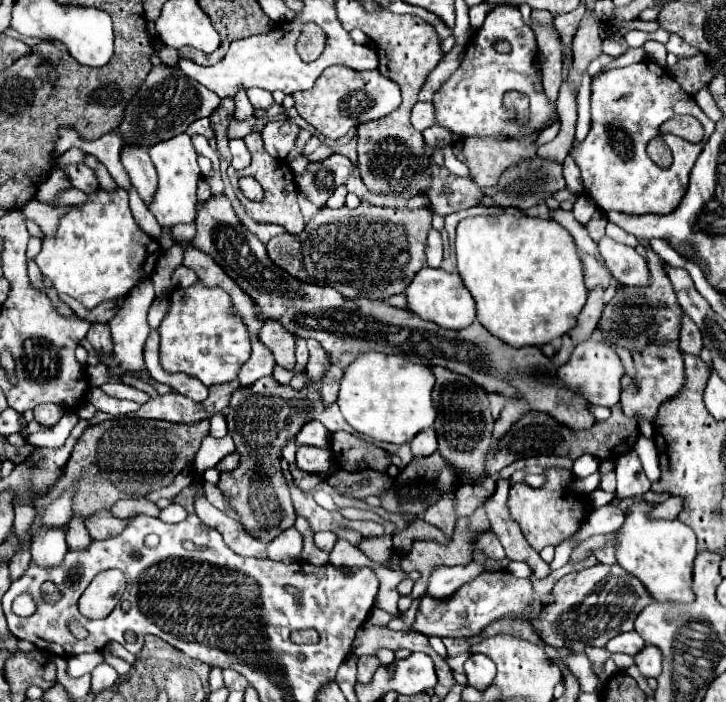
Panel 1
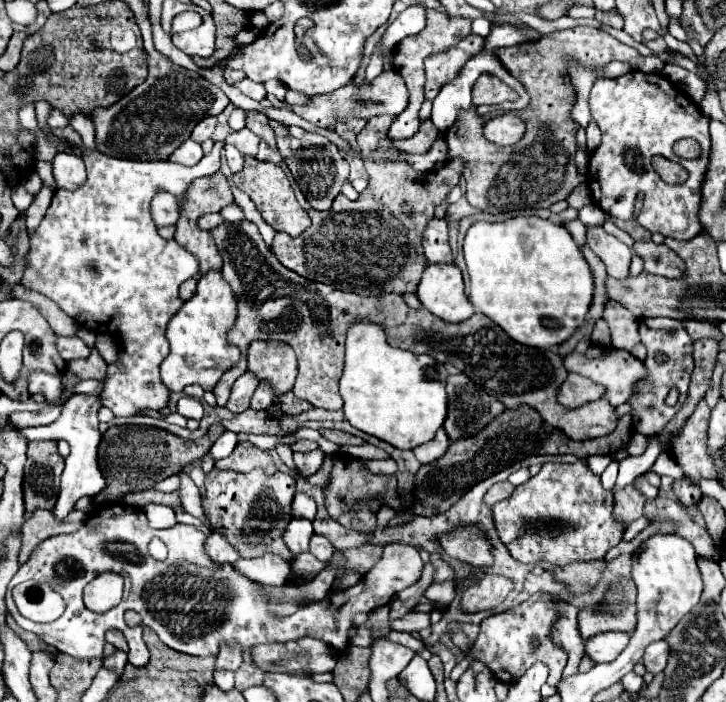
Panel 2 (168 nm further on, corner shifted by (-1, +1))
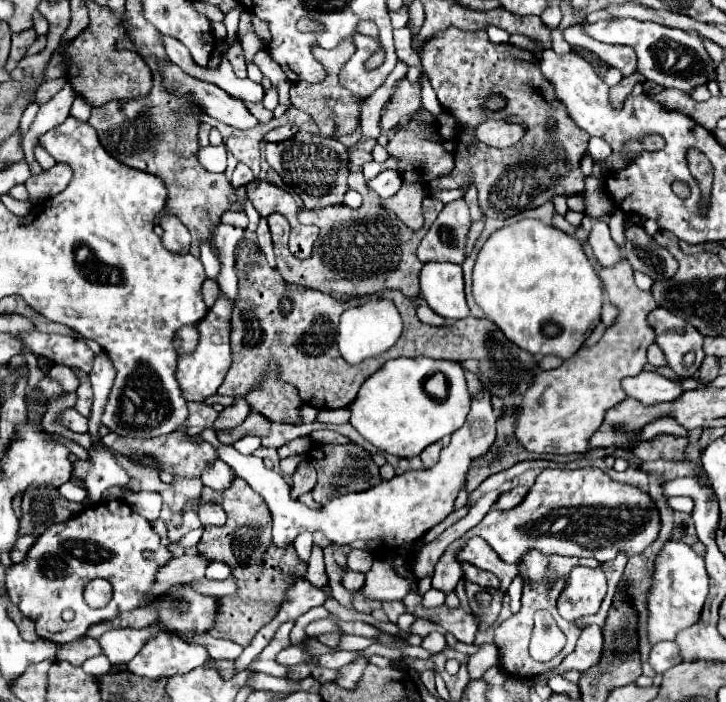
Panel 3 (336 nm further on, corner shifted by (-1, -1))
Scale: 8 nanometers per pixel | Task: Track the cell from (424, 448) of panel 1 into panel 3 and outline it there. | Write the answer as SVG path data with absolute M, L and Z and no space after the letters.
M444 436L441 440L432 443L430 447L426 447L422 453L420 453L420 459L424 463L424 467L434 467L438 463L438 455L442 451L442 447L446 447L450 443L450 436Z

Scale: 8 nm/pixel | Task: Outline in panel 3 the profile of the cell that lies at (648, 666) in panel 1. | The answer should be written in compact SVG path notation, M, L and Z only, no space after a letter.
M660 641L658 645L652 647L650 651L650 667L656 671L656 673L664 673L668 671L670 667L678 665L682 659L680 659L680 649L674 641Z

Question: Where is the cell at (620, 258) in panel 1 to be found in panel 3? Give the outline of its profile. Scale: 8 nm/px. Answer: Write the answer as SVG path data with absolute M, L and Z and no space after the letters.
M598 221L598 223L592 227L590 237L592 237L594 255L596 255L596 259L598 259L604 267L612 267L612 265L616 265L618 261L622 261L624 251L622 251L622 247L616 245L614 239L610 237L608 223Z

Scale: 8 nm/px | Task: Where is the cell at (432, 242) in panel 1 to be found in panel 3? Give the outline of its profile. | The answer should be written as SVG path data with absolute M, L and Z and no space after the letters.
M464 199L452 201L444 205L436 223L428 229L426 237L418 247L418 259L422 263L428 261L448 261L462 263L464 261L464 239L470 227L468 205Z

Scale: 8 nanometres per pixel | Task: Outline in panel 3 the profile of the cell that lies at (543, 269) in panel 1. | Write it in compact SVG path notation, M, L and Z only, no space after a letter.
M522 219L486 239L476 257L472 293L486 317L520 349L568 359L600 321L604 289L576 237L538 219Z

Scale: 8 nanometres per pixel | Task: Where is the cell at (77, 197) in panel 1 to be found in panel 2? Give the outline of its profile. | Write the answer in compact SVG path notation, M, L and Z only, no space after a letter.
M38 161L38 163L36 163L36 171L38 171L38 175L42 177L44 185L56 189L56 187L54 187L54 179L52 179L52 163L50 163L50 161Z

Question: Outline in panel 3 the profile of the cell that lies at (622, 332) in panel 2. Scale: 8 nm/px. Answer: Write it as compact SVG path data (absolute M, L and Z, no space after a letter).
M656 343L648 347L648 363L652 363L654 367L666 365L666 361L664 361L664 353L662 353L662 349L660 349Z

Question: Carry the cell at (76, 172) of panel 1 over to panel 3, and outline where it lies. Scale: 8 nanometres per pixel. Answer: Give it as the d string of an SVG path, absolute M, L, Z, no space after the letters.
M56 163L52 169L44 171L42 175L31 176L26 180L25 187L29 194L29 201L34 205L40 204L54 197L54 193L60 193L62 189L66 189L70 181L72 181L70 165Z

